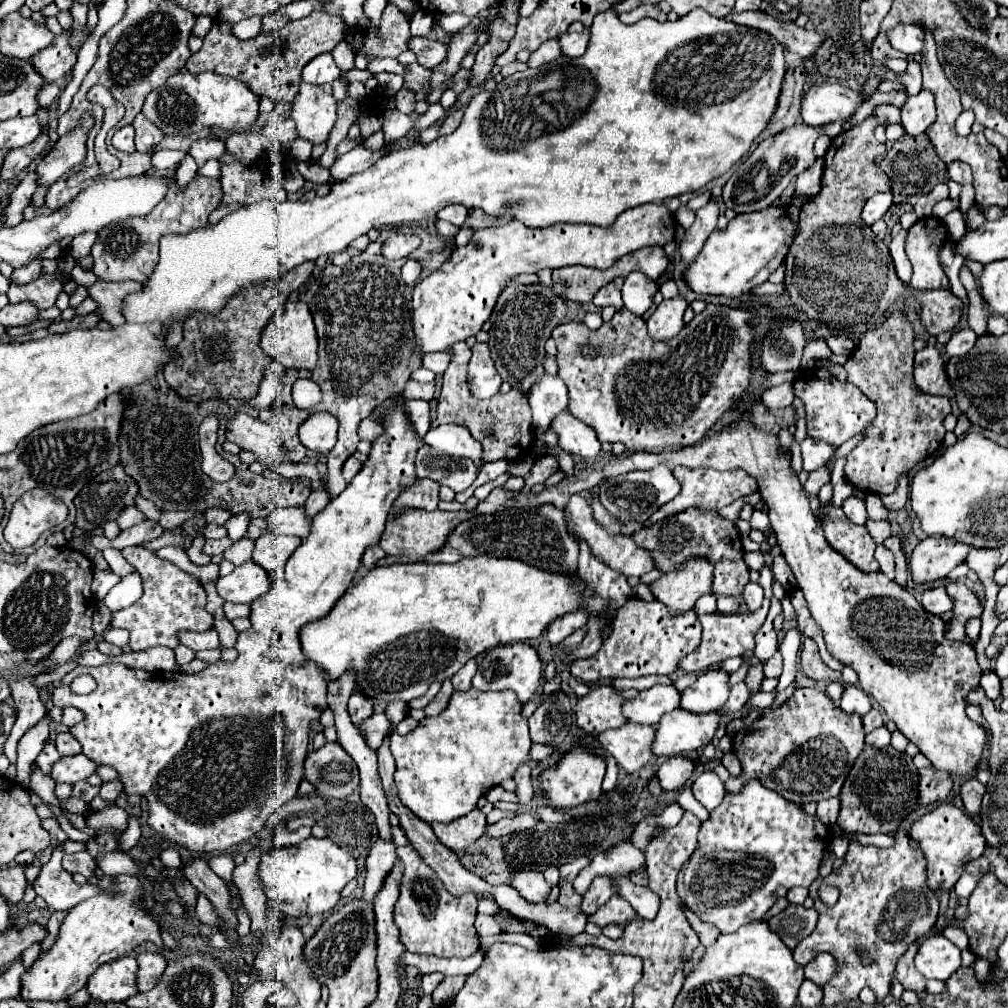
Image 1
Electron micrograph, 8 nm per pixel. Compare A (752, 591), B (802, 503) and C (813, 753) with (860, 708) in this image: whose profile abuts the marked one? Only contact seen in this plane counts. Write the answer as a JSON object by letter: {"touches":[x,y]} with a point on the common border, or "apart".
{"A":"apart","B":{"touches":[867,695]},"C":{"touches":[848,712]}}

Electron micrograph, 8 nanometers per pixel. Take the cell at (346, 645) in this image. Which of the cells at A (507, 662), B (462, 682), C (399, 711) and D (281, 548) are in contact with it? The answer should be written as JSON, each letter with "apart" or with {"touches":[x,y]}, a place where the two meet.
{"A":{"touches":[502,644]},"B":{"touches":[462,666]},"C":{"touches":[397,700]},"D":"apart"}

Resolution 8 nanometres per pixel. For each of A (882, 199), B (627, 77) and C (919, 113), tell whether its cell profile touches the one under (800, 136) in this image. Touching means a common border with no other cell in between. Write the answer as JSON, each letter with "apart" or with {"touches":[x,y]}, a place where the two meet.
{"A":"apart","B":{"touches":[739,161]},"C":"apart"}

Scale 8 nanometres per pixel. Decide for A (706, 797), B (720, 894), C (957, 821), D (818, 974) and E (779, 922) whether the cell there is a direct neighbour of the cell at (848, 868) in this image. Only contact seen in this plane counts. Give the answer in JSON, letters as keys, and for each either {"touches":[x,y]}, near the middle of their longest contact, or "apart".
{"A":"apart","B":{"touches":[814,882]},"C":{"touches":[925,872]},"D":{"touches":[831,959]},"E":{"touches":[811,932]}}

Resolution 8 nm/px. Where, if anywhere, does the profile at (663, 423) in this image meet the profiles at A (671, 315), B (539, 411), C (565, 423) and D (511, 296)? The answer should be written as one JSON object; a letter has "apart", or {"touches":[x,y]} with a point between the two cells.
{"A":{"touches":[661,340]},"B":{"touches":[567,389]},"C":{"touches":[585,424]},"D":{"touches":[554,328]}}

